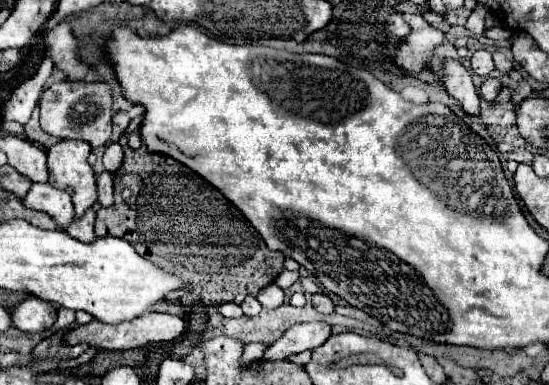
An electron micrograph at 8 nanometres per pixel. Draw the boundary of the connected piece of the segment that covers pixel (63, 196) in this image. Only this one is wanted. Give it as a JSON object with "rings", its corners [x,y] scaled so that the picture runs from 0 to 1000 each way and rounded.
{"rings":[[[87,473],[58,478],[51,504],[40,514],[44,535],[95,561],[95,571],[109,597],[120,597],[135,566],[135,535],[128,519],[131,519],[128,494],[102,494]]]}

